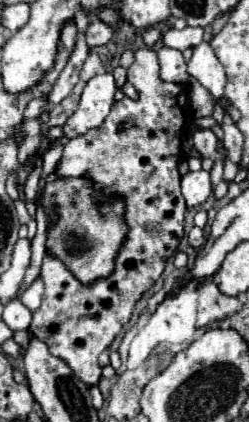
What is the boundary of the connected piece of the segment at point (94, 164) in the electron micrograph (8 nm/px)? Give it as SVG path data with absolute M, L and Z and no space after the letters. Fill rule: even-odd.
M138 49L134 55L136 61L128 69L128 81L136 87L138 99L116 101L100 127L68 139L56 167L62 177L92 177L94 185L106 195L120 195L126 201L124 219L130 231L116 257L116 269L92 287L82 287L62 261L46 255L40 269L44 299L30 325L30 333L44 341L50 353L66 361L76 377L90 387L98 385L100 379L98 355L128 323L134 303L162 275L166 259L176 253L184 235L186 203L180 193L178 157L182 155L186 113L190 113L188 89L160 79L156 51Z

